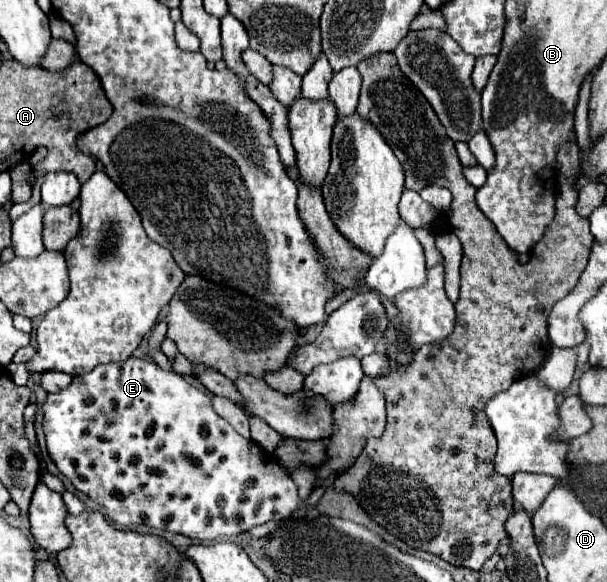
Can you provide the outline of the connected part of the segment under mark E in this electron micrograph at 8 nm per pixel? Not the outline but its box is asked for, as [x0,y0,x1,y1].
[42,358,304,540]

